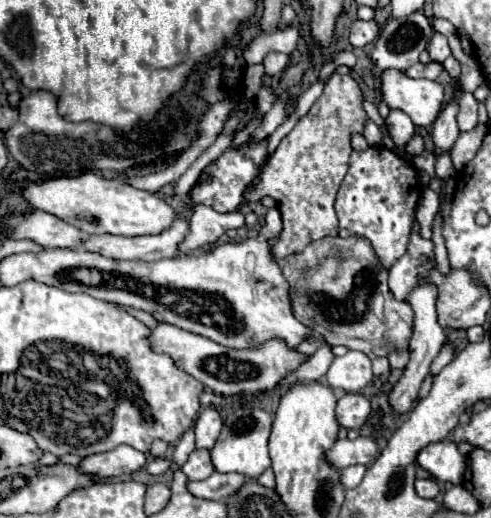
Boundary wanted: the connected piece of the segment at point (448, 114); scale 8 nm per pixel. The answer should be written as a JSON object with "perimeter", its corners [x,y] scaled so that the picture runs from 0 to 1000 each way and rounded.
{"perimeter":[[[927,178],[927,189],[914,205],[902,208],[902,216],[890,224],[886,239],[882,239],[882,278],[886,278],[886,290],[882,297],[886,301],[898,301],[906,293],[914,293],[935,263],[935,247],[931,247],[931,189],[935,189],[935,178]]]}

